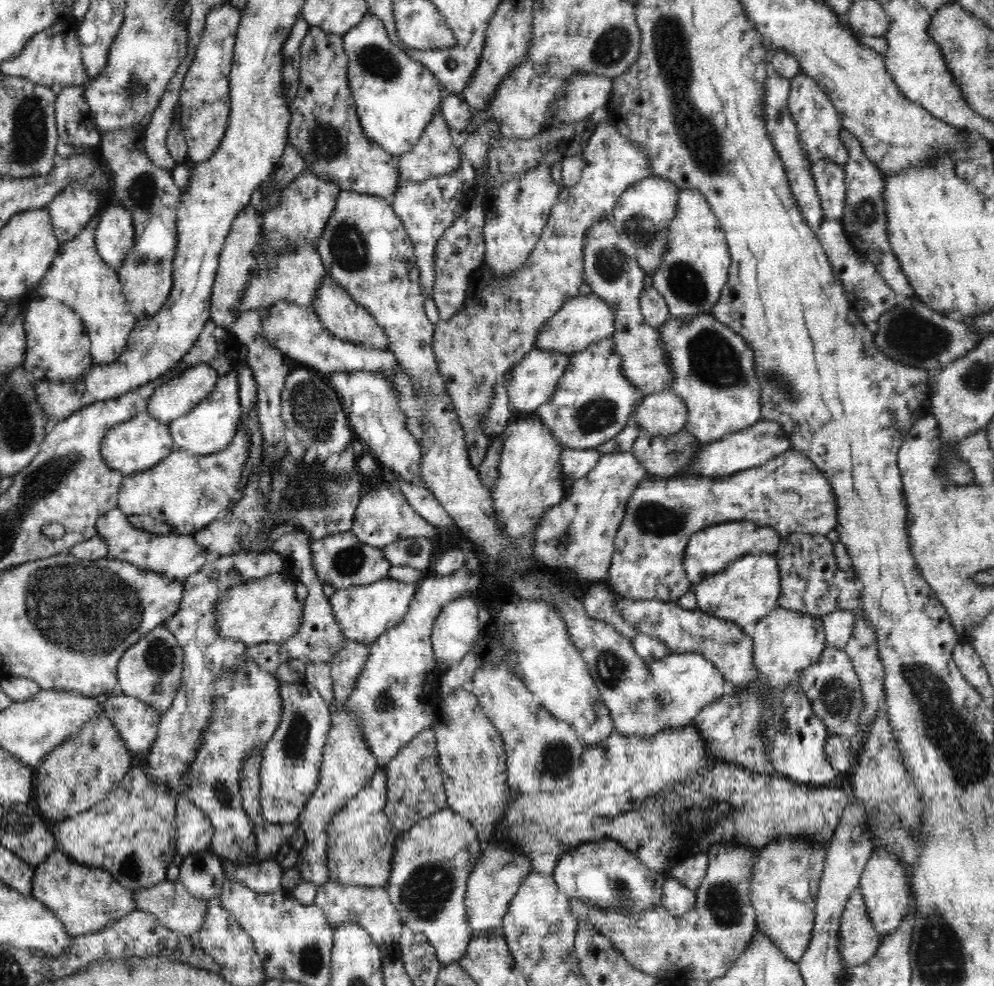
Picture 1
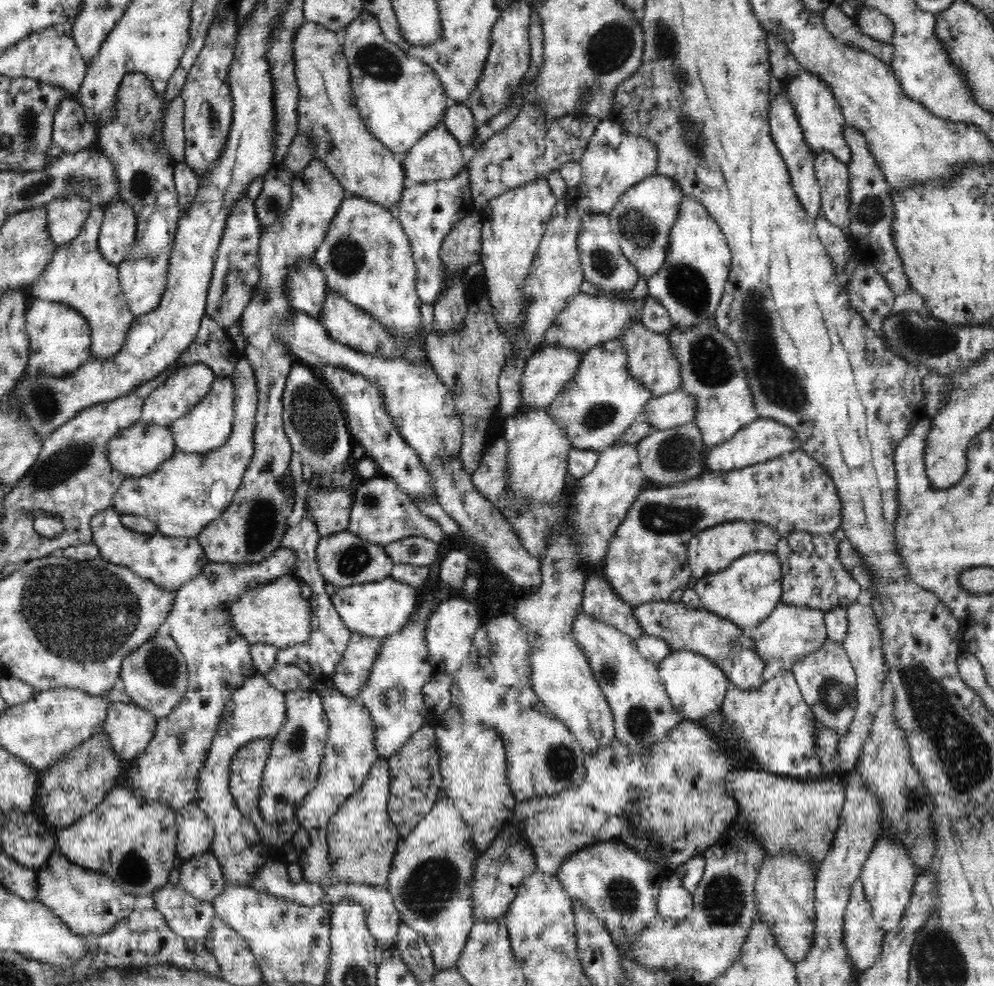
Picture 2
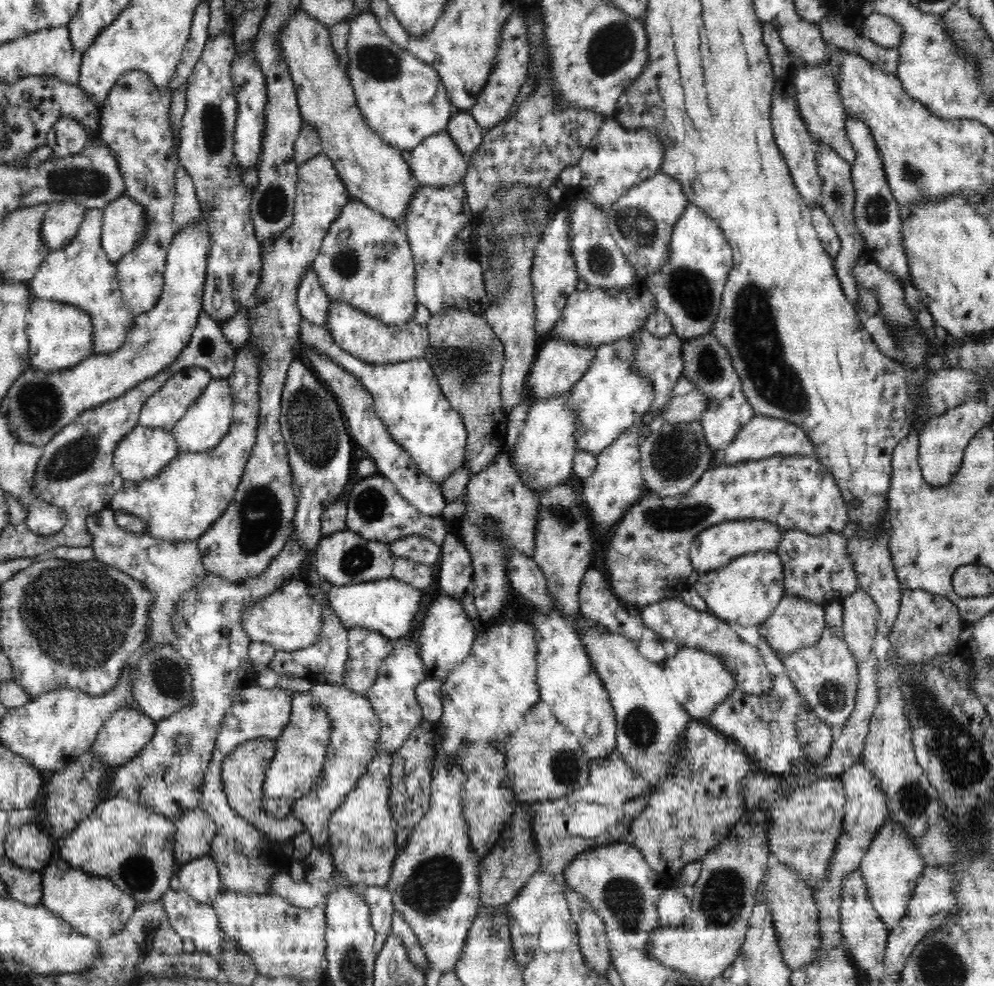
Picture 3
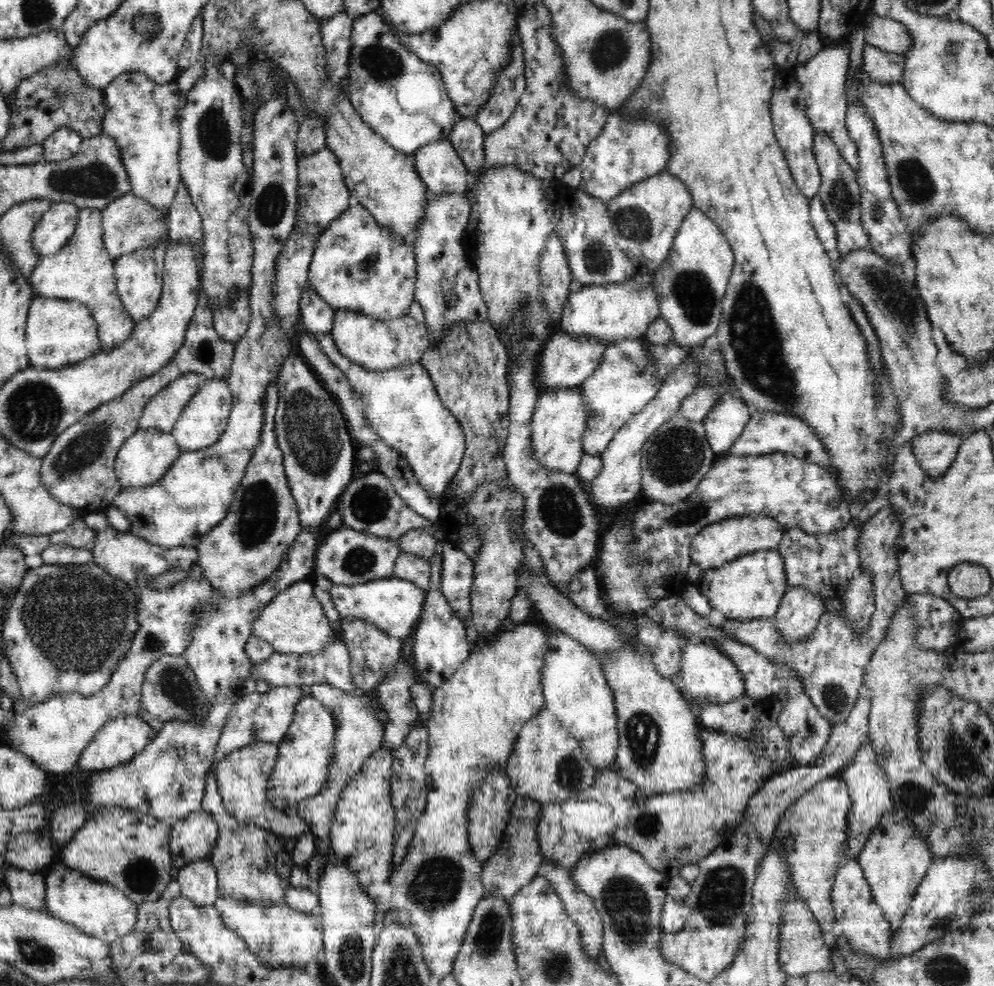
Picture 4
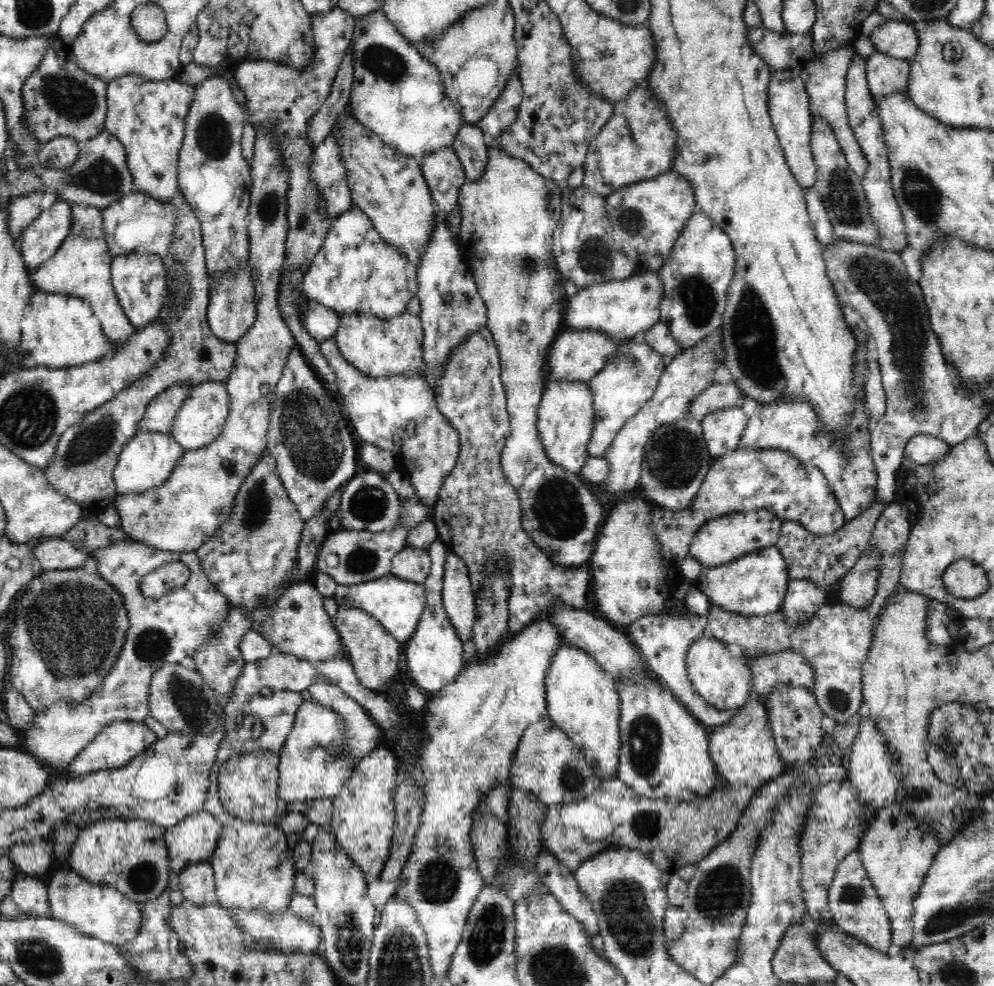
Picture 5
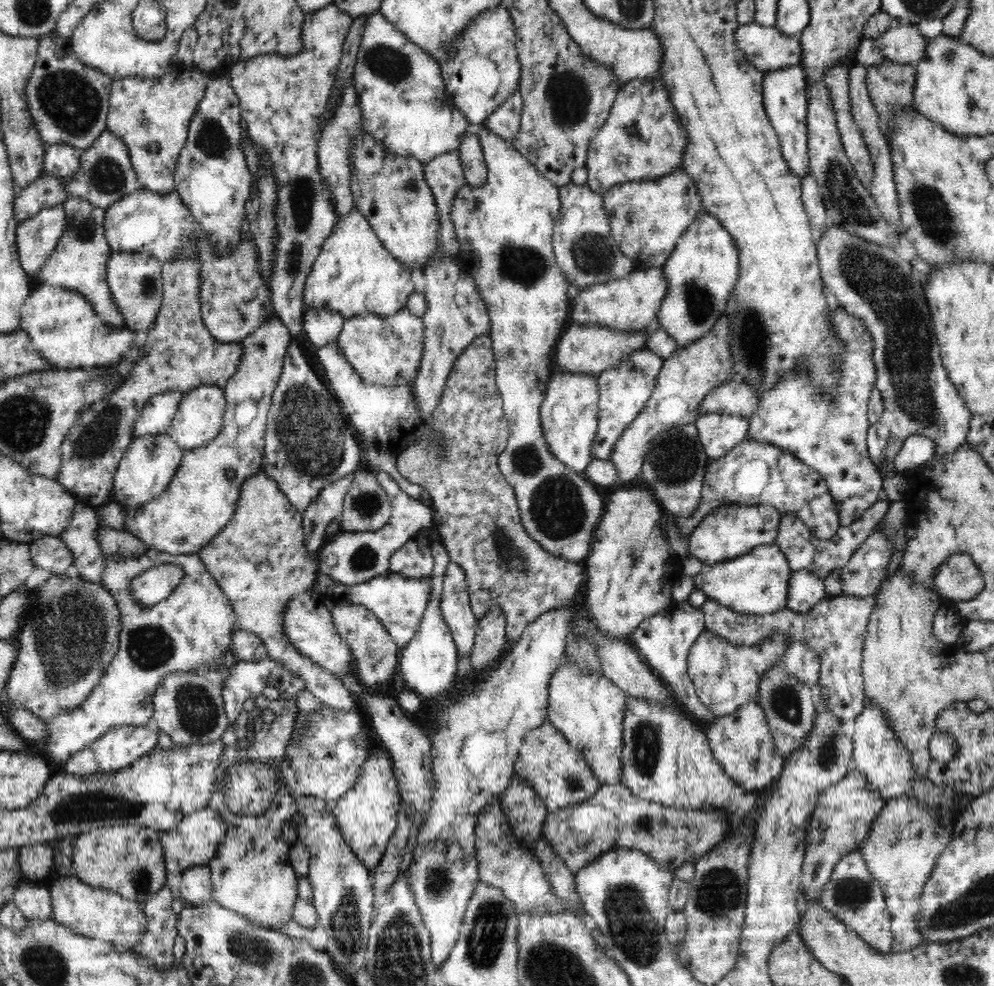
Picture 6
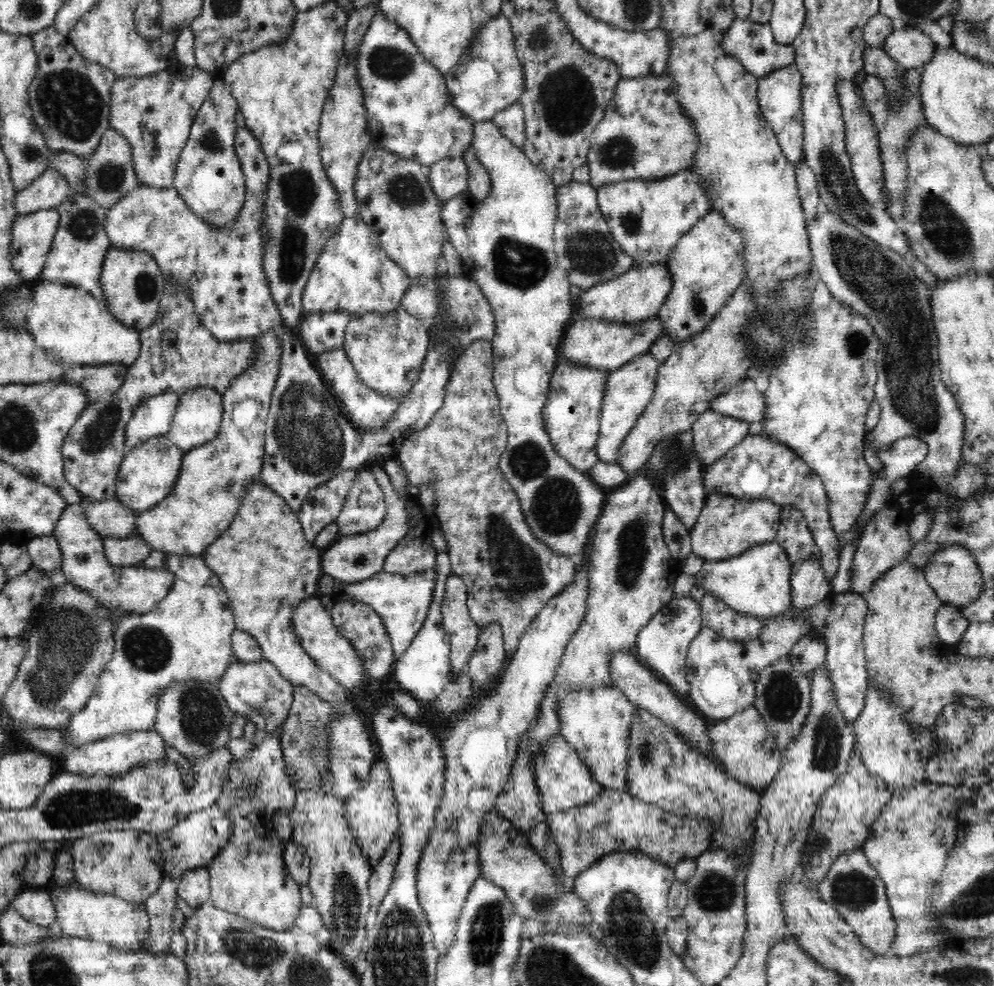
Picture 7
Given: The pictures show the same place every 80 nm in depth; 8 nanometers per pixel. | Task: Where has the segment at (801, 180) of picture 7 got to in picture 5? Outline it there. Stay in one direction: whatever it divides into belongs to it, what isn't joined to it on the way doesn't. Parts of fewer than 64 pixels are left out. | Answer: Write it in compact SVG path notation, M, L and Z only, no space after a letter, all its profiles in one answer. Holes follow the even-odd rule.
M814 186L804 188L804 192L806 208L808 208L808 214L816 237L823 246L830 245L833 242L834 231L826 205Z

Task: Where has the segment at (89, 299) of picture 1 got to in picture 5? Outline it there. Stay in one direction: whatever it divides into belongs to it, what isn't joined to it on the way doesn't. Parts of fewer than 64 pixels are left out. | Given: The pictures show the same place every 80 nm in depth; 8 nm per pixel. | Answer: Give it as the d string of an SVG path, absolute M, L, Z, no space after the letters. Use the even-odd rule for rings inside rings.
M70 203L72 224L70 233L56 254L31 272L32 283L46 292L63 292L88 301L96 318L101 322L104 334L113 342L126 342L135 333L132 323L124 314L111 281L112 257L103 232L103 209L88 204Z

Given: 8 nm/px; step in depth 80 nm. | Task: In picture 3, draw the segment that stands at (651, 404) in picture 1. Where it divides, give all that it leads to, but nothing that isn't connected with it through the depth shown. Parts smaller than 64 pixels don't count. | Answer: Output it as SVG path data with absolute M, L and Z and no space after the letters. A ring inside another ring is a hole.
M700 389L692 390L682 396L676 395L669 400L661 414L661 422L678 424L678 422L700 421L708 406L708 395Z

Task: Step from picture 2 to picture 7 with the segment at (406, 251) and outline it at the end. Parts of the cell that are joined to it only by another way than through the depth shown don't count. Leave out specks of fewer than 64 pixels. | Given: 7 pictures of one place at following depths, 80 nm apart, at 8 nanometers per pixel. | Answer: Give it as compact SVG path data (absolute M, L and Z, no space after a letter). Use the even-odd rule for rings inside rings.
M359 214L345 218L338 234L322 249L310 273L303 290L302 317L336 310L345 310L354 317L366 313L387 314L398 308L410 282L404 270L380 249L378 240Z

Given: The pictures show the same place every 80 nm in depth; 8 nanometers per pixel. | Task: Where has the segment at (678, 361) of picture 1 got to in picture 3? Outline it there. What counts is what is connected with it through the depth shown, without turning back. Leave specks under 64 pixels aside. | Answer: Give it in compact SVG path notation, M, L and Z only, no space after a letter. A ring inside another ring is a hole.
M712 332L683 343L683 355L683 372L686 373L688 381L695 384L709 398L707 409L700 420L707 443L713 451L721 451L754 418L754 409L746 401L742 381L732 367L732 357L728 355L728 349L720 345Z

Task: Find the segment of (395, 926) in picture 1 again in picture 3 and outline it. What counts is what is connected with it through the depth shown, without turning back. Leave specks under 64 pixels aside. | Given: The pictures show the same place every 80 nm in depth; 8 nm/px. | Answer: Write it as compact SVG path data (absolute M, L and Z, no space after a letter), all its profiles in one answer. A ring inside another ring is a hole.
M367 886L361 888L365 904L370 907L371 923L377 934L386 937L393 928L392 912L394 912L394 901L392 893L386 889L380 889L377 886Z

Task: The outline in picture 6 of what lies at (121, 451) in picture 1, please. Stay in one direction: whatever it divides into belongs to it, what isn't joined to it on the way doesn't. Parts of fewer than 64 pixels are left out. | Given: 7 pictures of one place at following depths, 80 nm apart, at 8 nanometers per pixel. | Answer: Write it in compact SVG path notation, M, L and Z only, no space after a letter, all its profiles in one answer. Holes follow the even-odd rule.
M167 434L134 439L123 454L113 478L114 500L126 507L138 508L159 497L174 478L185 451Z

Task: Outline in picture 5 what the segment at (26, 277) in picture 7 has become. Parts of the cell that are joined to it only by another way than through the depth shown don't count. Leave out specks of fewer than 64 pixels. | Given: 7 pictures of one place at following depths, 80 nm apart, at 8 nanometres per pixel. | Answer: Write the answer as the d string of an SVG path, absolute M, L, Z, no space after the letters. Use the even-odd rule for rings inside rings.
M60 200L48 210L40 212L34 222L22 230L18 245L24 264L30 272L56 254L70 233L70 224L70 203Z

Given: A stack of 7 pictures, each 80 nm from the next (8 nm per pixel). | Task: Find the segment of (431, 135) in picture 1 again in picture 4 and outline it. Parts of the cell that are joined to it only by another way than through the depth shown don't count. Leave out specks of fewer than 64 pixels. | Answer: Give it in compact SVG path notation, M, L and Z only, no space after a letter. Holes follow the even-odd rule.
M451 140L423 146L414 154L416 171L425 182L428 202L443 194L464 193L471 177Z

